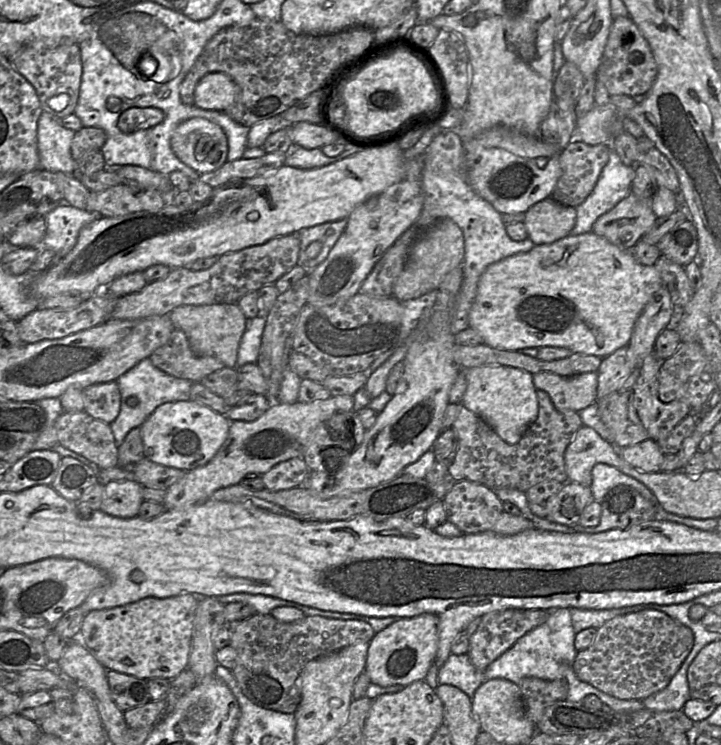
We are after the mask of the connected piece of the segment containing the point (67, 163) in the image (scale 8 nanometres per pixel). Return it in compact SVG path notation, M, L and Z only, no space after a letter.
M42 111L37 123L37 146L40 167L50 172L77 173L71 154L75 131L60 125L56 117Z

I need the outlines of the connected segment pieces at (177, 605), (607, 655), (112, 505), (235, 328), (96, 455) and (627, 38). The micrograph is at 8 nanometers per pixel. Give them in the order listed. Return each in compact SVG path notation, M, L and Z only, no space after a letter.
M182 593L167 598L146 597L114 608L92 610L82 622L79 639L107 669L139 679L172 680L188 668L199 597Z
M646 609L619 615L597 628L591 645L577 651L577 677L602 692L625 700L643 700L665 689L694 644L693 632L667 614Z
M134 479L110 481L104 485L105 496L100 510L119 518L133 518L138 515L143 498L143 486Z
M237 303L179 306L168 316L174 329L180 329L185 333L195 354L214 357L227 368L237 367L238 348L246 327L246 317Z
M63 411L55 422L57 442L94 462L100 469L118 465L118 451L110 425L85 411Z
M619 16L614 18L601 63L596 73L598 81L605 85L610 96L623 94L633 97L649 93L654 81L656 80L657 73L658 68L653 53L638 26L629 16Z

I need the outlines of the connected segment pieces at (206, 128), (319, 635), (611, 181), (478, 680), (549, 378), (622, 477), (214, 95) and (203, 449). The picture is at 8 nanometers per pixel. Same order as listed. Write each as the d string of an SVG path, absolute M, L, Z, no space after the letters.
M202 117L181 122L171 136L175 155L199 174L212 172L227 161L228 141L223 129Z
M255 613L226 625L230 633L229 644L237 652L231 671L242 692L255 704L283 713L295 713L300 703L300 674L309 661L358 642L369 642L376 633L363 620L319 615L305 615L297 621L283 622L270 613Z
M610 151L609 161L603 168L593 191L576 208L577 219L570 235L592 231L594 222L615 207L632 191L635 166L625 165L616 151Z
M451 653L445 663L438 669L438 682L453 685L470 698L485 682L483 672L480 672L466 654L456 655Z
M551 372L533 375L536 389L550 396L559 410L580 411L597 401L597 372L586 372L574 376L560 376Z
M597 463L593 466L590 488L595 501L602 503L608 491L621 484L636 489L647 500L654 500L652 491L646 485L618 468L605 463Z
M208 73L194 91L194 105L205 110L224 111L235 100L238 87L225 73Z
M195 401L159 405L140 426L144 456L166 467L193 470L209 462L227 439L230 420Z

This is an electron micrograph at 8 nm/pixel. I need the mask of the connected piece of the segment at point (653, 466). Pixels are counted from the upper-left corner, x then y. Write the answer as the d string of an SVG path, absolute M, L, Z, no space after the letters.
M646 439L636 445L618 449L621 457L633 467L645 472L662 470L664 453L658 442Z

